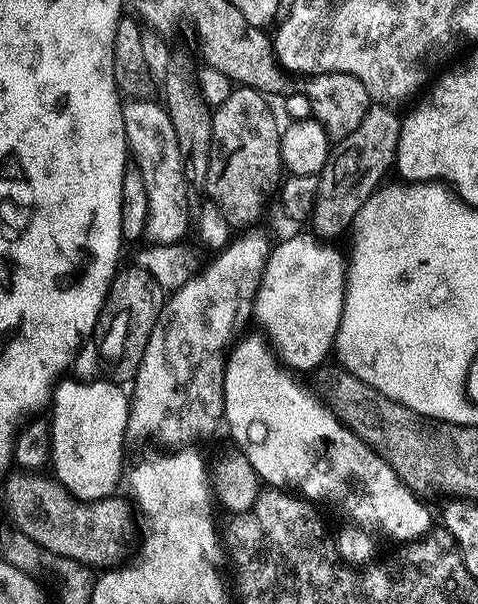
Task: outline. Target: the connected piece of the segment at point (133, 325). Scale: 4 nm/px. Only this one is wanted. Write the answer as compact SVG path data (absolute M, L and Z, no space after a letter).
M130 266L126 272L118 271L113 277L101 308L101 319L97 321L95 336L101 339L101 360L109 367L108 375L114 381L129 382L136 377L143 362L143 350L147 350L151 330L166 299L166 289L161 288L159 282L147 274L147 270Z

